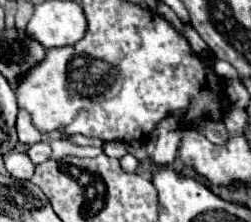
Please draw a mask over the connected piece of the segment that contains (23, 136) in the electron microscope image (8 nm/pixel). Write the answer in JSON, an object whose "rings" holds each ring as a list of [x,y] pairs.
{"rings":[[[19,109],[19,115],[17,115],[17,135],[19,135],[19,141],[21,143],[27,143],[27,145],[35,145],[43,139],[43,135],[33,127],[31,123],[31,117],[25,109]]]}

